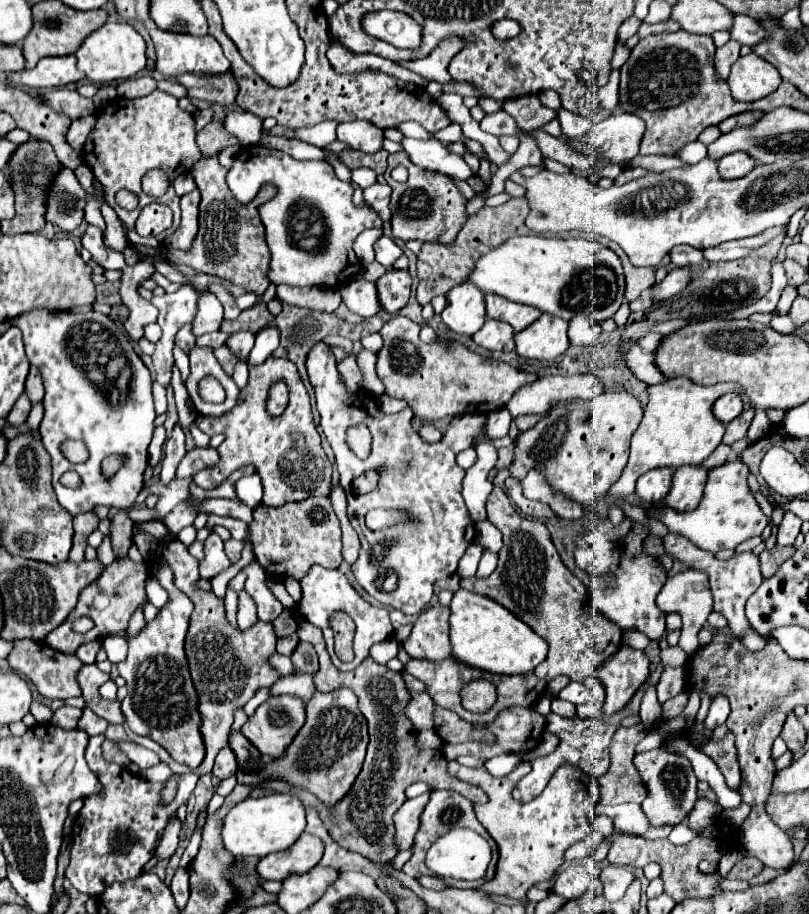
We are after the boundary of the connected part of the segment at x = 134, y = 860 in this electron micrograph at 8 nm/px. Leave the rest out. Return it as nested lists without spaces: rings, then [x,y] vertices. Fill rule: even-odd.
[[[103,735],[91,737],[85,759],[91,771],[99,777],[103,783],[103,793],[85,797],[83,807],[75,817],[73,823],[73,845],[71,845],[71,863],[65,871],[65,877],[71,881],[71,885],[85,893],[85,895],[101,895],[107,885],[119,881],[134,879],[143,871],[143,865],[153,857],[161,835],[169,823],[169,817],[177,813],[181,805],[187,803],[193,785],[179,783],[179,791],[173,803],[161,805],[161,789],[163,783],[151,783],[139,775],[135,775],[131,769],[107,763],[101,757],[101,743]],[[171,809],[171,811],[159,811]]]

